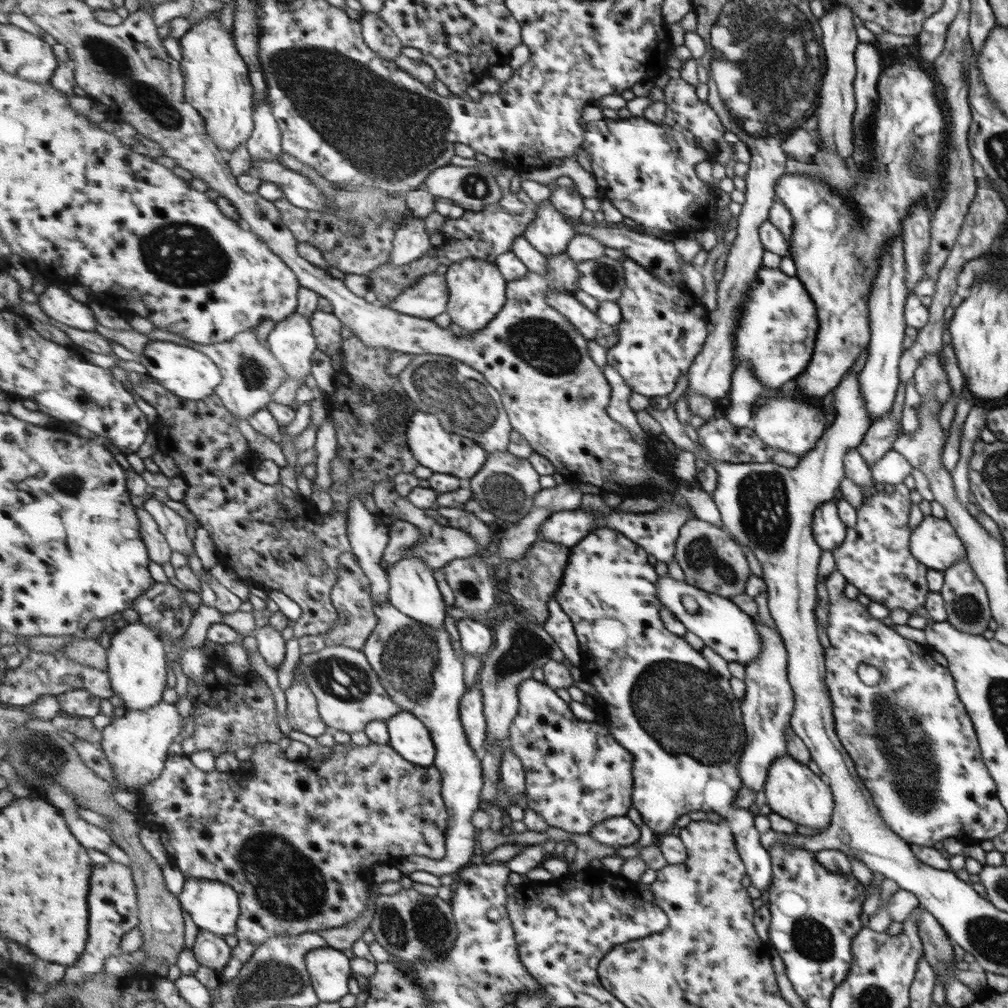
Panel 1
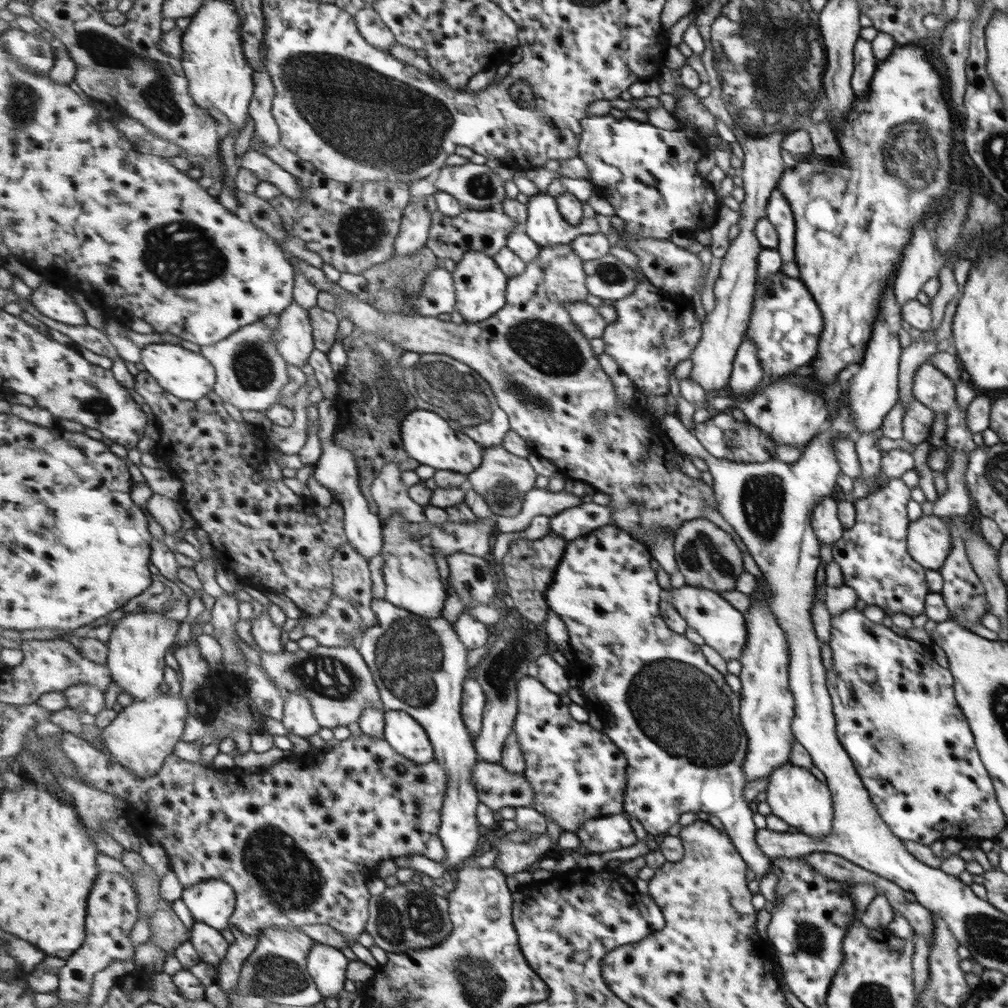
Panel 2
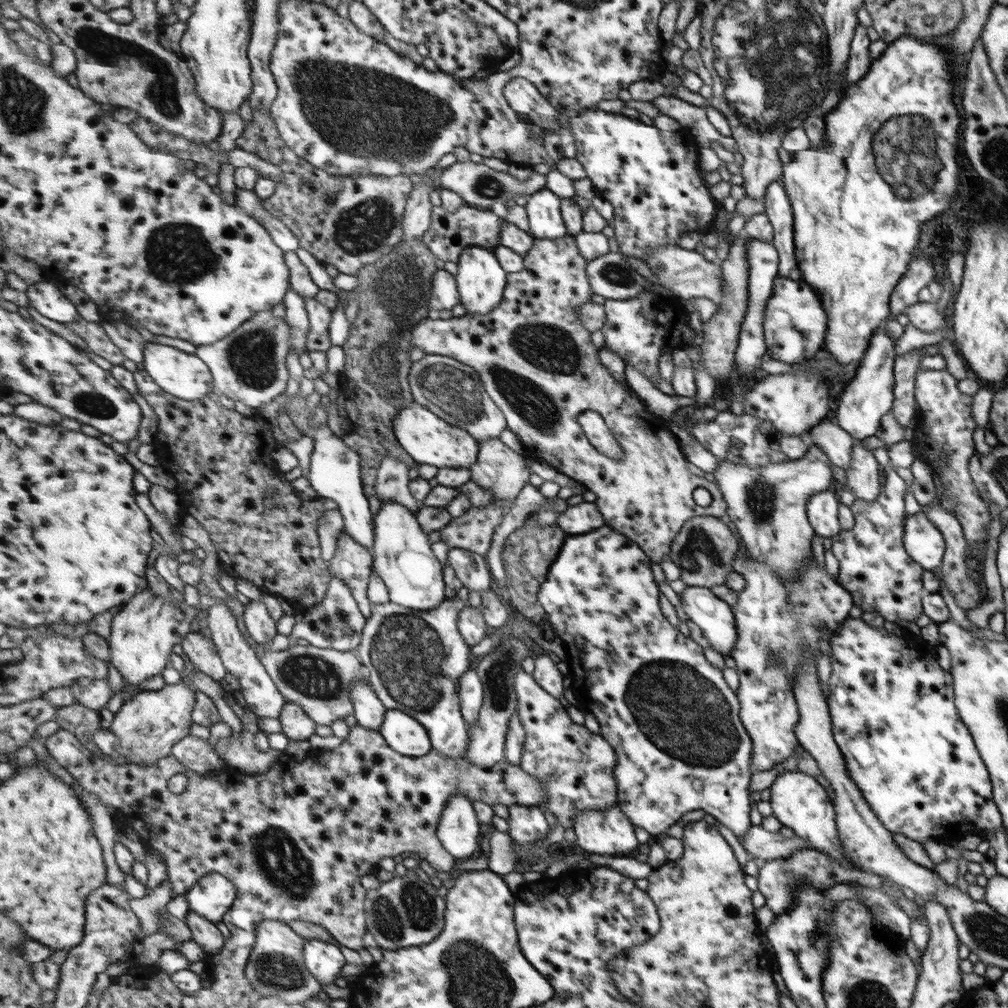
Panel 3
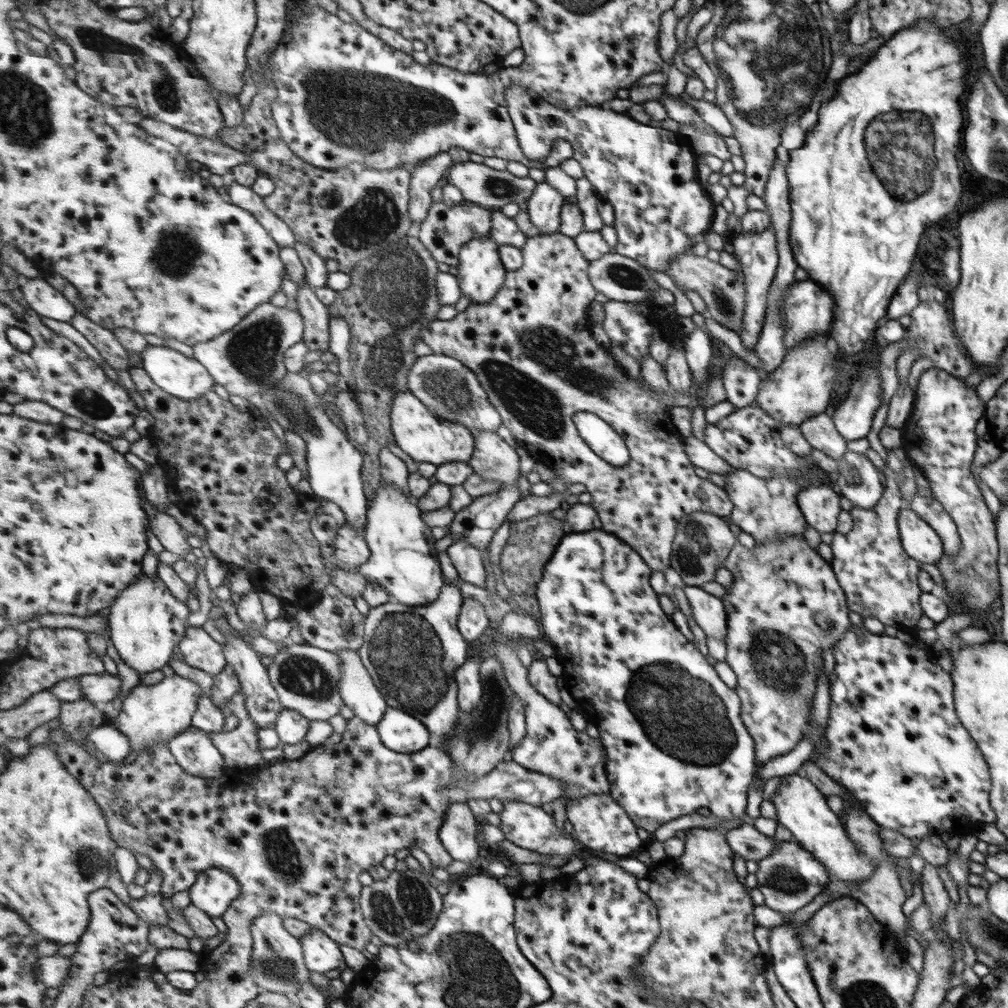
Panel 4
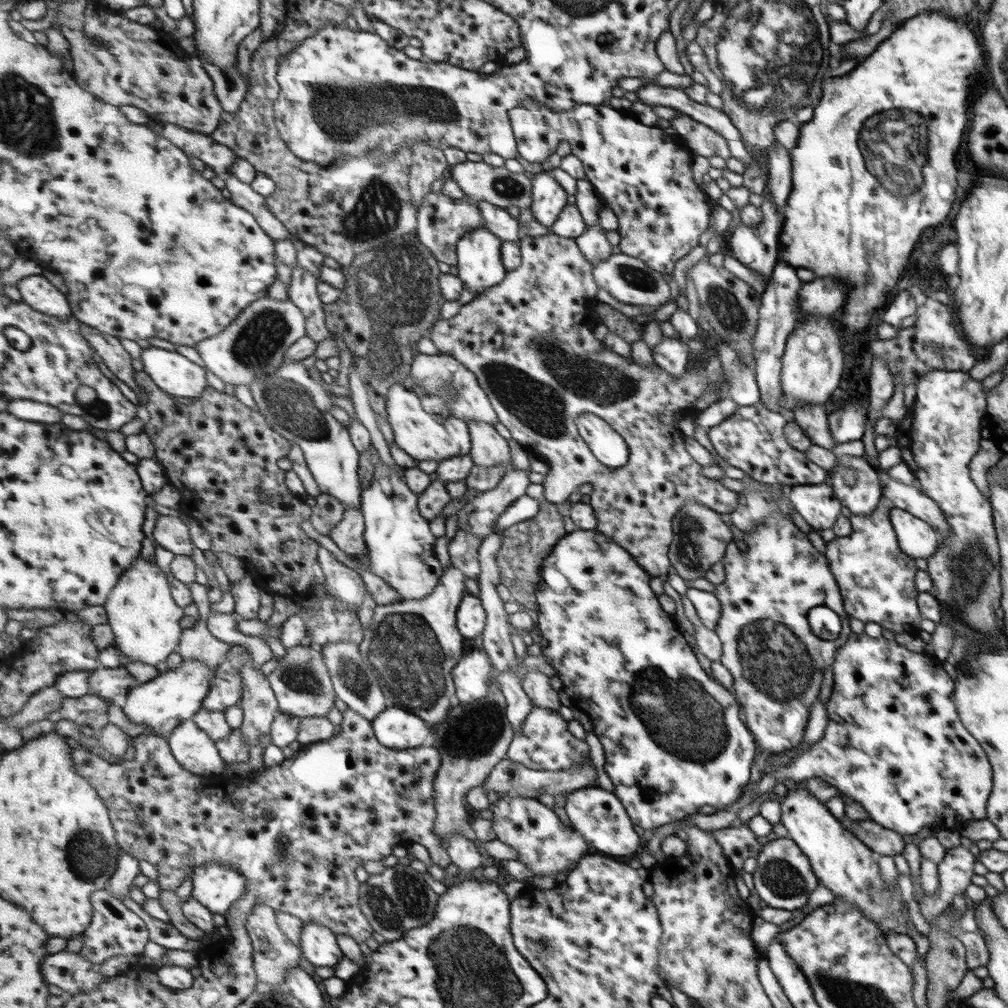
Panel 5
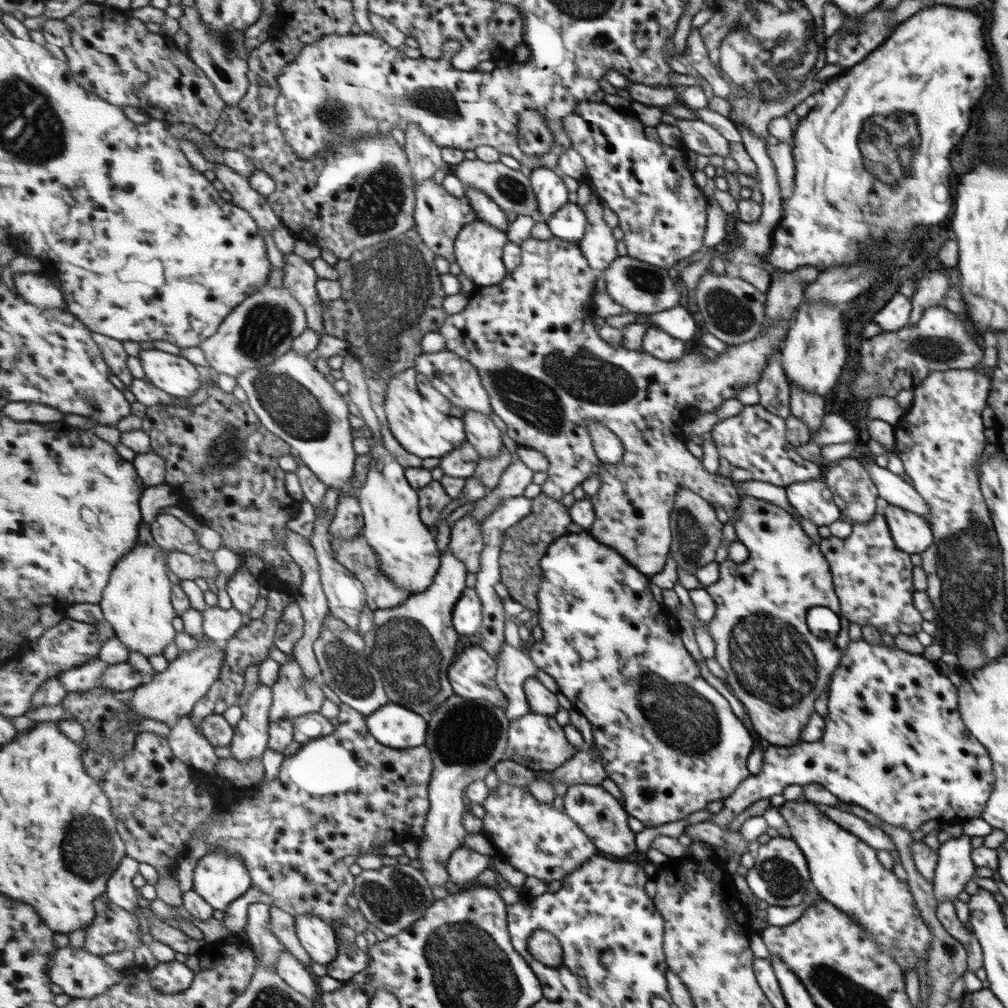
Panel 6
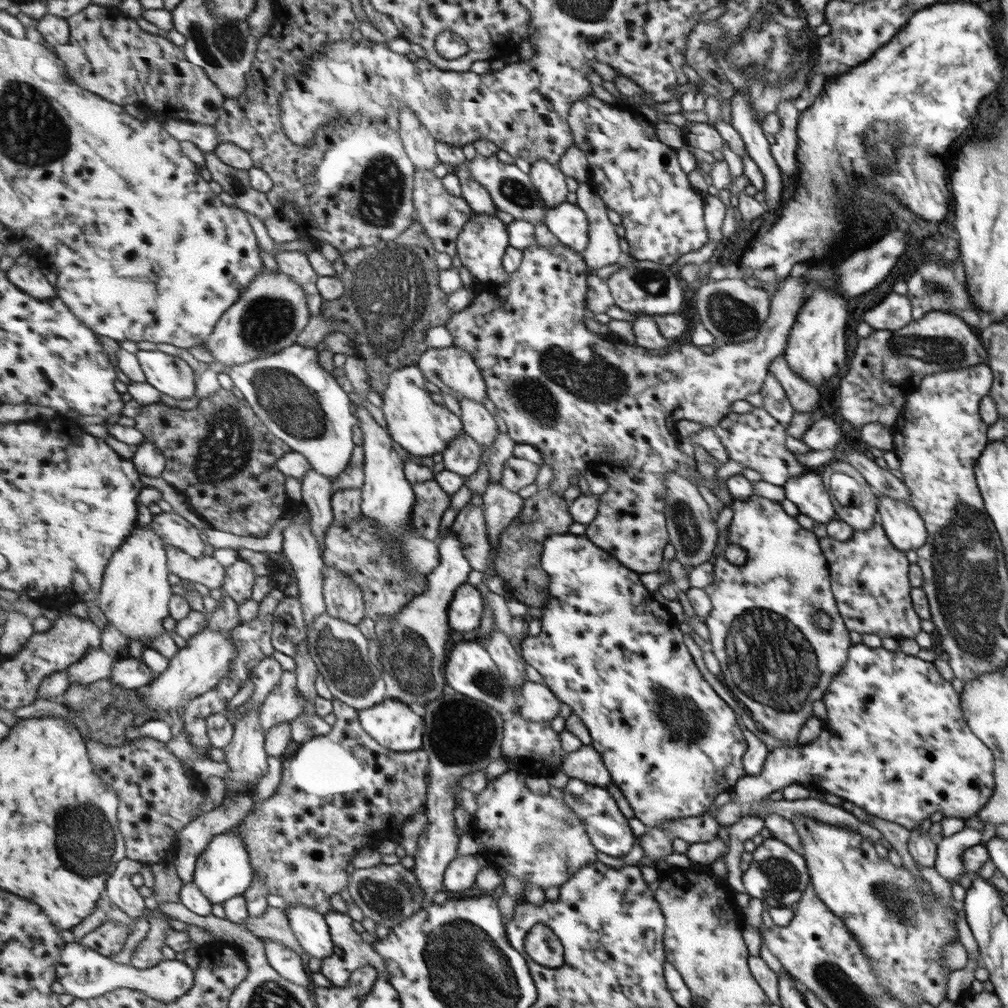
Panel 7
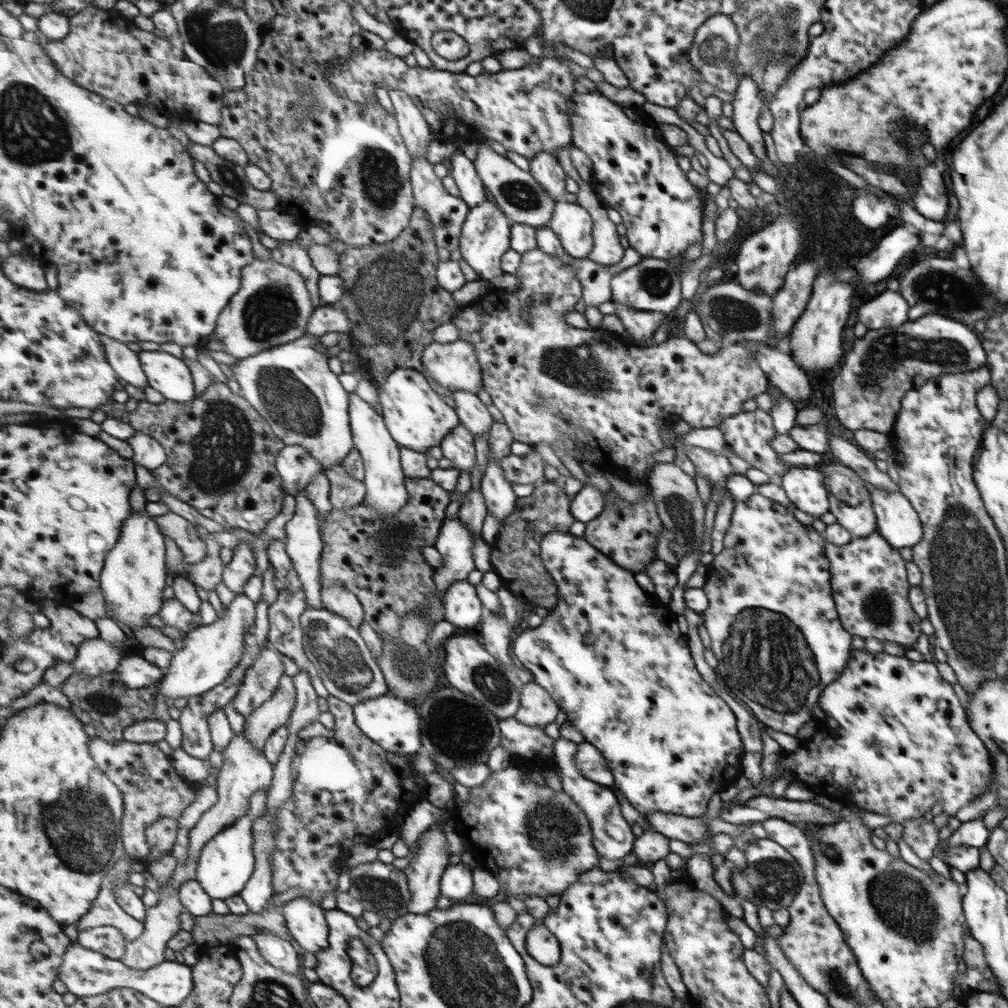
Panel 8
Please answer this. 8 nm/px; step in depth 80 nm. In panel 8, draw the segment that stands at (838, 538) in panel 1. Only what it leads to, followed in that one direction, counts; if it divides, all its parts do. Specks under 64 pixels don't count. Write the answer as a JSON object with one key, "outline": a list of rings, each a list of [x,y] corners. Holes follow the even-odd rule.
{"outline":[[[811,468],[787,469],[779,479],[779,486],[795,508],[813,519],[827,513],[827,490],[823,476]]]}

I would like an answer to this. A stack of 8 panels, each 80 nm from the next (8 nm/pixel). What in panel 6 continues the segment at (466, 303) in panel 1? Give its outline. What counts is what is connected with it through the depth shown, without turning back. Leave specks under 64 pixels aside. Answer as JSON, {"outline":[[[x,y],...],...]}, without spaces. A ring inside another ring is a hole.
{"outline":[[[478,218],[475,222],[466,224],[456,241],[456,257],[461,272],[465,273],[478,289],[501,284],[508,273],[503,255],[509,242],[508,233],[499,230],[497,226],[491,226],[489,222]]]}

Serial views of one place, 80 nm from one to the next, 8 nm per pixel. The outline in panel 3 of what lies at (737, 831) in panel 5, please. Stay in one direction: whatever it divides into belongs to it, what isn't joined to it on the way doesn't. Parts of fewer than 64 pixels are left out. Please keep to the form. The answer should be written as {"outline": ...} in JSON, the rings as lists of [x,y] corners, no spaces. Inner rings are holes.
{"outline":[[[761,825],[750,826],[739,843],[753,860],[767,861],[777,858],[787,858],[800,848],[810,848],[810,844],[798,836],[787,838],[780,833],[770,833],[761,828]]]}

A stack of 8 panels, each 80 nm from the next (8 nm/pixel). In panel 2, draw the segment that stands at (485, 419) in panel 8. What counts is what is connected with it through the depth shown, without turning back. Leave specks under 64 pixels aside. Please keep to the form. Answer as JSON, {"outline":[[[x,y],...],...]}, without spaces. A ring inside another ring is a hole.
{"outline":[[[501,445],[485,450],[482,466],[469,475],[472,488],[487,500],[495,516],[515,517],[523,511],[526,494],[537,486],[537,472],[527,458],[515,456]]]}

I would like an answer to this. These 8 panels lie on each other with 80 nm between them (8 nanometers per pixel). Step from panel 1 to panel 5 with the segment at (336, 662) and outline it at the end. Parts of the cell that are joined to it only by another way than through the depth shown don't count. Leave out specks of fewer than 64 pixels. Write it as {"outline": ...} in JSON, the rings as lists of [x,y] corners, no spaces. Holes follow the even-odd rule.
{"outline":[[[294,646],[278,660],[277,668],[268,676],[279,701],[279,713],[298,717],[327,716],[337,700],[332,674],[319,647]]]}

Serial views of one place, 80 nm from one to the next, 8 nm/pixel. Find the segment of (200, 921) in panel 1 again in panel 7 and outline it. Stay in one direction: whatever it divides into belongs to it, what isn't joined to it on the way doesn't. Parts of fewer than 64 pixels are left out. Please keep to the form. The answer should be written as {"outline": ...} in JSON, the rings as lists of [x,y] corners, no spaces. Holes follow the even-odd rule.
{"outline":[[[232,831],[217,835],[208,849],[199,857],[194,874],[194,883],[213,904],[223,904],[235,896],[247,892],[254,881],[254,867],[250,861],[250,854],[243,837]]]}

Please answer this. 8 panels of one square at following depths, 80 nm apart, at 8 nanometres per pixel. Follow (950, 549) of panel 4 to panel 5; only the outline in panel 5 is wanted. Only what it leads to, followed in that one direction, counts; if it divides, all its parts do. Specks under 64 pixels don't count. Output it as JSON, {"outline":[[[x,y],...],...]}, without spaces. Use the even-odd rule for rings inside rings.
{"outline":[[[876,468],[877,482],[882,490],[882,496],[887,497],[894,508],[909,511],[915,518],[929,523],[938,536],[948,536],[949,525],[943,518],[943,513],[937,504],[928,496],[912,486],[905,486],[895,482],[887,475],[887,472]]]}

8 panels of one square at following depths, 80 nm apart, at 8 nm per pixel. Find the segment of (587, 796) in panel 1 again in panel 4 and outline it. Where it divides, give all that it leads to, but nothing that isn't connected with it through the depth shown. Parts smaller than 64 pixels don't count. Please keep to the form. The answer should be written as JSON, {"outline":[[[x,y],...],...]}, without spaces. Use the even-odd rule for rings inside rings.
{"outline":[[[501,621],[498,627],[493,628],[494,635],[488,653],[495,655],[505,667],[506,677],[511,688],[525,703],[527,736],[523,742],[514,748],[509,758],[517,761],[521,766],[533,772],[539,772],[558,778],[566,782],[566,791],[561,799],[568,807],[572,798],[581,798],[594,793],[610,794],[612,784],[608,777],[608,750],[601,739],[591,738],[587,732],[581,732],[573,728],[570,715],[554,703],[544,697],[530,681],[530,671],[522,663],[518,655],[516,639],[509,638],[502,632]]]}

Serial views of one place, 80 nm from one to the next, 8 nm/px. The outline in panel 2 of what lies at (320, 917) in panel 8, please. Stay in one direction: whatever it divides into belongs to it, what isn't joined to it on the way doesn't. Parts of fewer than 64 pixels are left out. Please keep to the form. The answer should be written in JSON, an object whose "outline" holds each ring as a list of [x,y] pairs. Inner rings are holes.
{"outline":[[[323,943],[313,946],[307,970],[324,998],[337,998],[345,990],[349,962],[337,947]]]}

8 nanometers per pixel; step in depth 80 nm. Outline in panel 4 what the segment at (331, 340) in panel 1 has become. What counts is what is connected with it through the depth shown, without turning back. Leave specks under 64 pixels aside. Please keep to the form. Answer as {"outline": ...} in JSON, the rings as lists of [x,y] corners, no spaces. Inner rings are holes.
{"outline":[[[307,282],[304,286],[299,286],[298,306],[306,322],[304,341],[307,343],[307,346],[310,350],[327,351],[330,347],[330,319],[332,318],[330,307],[316,295],[316,288],[309,287]]]}

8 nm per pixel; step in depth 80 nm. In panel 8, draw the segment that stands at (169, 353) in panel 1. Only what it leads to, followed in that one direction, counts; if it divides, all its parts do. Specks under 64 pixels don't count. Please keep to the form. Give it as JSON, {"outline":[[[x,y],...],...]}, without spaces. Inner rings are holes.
{"outline":[[[140,350],[138,355],[150,386],[166,399],[190,403],[197,397],[194,375],[184,359],[163,350]]]}

